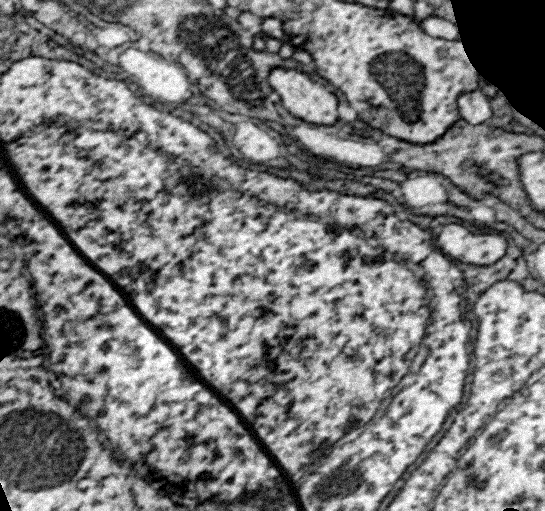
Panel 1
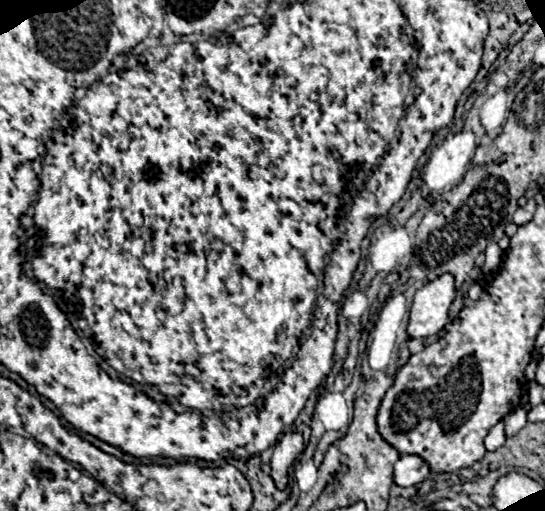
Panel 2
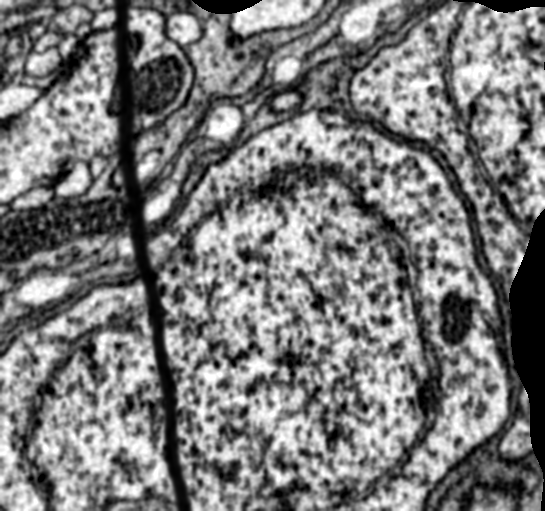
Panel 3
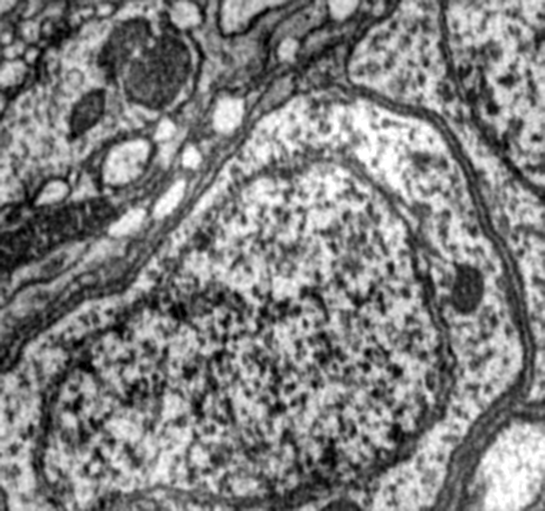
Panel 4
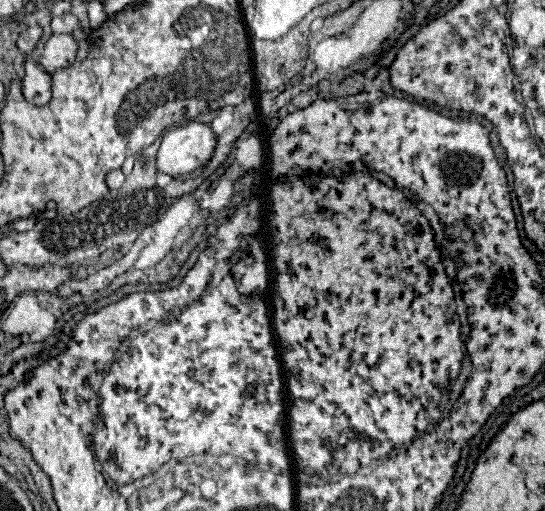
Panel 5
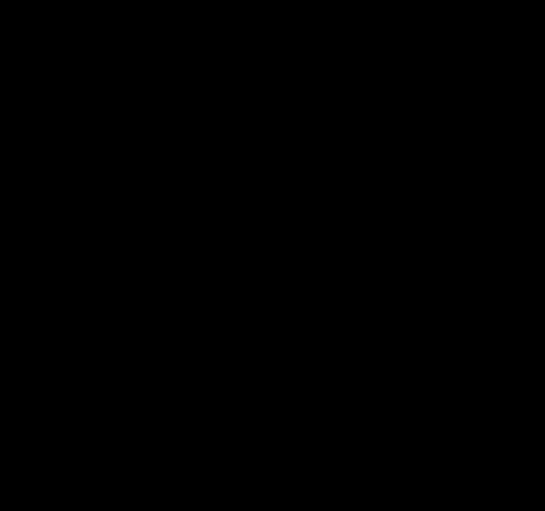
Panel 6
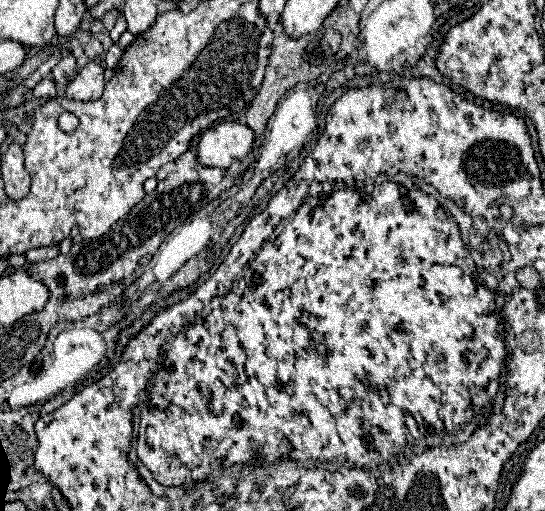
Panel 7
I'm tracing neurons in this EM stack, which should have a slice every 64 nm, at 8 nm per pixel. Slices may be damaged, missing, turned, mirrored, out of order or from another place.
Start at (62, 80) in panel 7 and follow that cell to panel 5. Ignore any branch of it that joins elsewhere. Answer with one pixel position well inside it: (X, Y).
(27, 40)

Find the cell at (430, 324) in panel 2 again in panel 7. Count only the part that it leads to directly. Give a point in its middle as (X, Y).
(221, 144)

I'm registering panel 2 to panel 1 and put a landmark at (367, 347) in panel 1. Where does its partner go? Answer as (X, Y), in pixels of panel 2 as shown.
(182, 362)

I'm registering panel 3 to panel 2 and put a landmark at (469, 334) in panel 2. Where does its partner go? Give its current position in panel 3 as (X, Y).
(110, 125)

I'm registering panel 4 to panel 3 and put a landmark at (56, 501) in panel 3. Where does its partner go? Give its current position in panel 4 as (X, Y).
(67, 505)

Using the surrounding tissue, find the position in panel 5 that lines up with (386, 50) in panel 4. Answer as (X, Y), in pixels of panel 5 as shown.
(435, 52)

